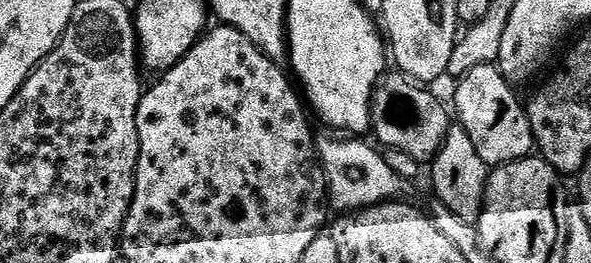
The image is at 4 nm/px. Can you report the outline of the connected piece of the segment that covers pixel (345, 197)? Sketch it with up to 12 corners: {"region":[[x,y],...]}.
{"region":[[363,139],[318,142],[339,211],[402,198],[405,181]]}

